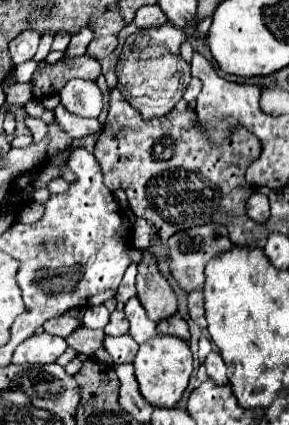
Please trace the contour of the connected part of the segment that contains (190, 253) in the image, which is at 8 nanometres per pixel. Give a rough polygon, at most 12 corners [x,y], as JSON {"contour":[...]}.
{"contour":[[203,224],[169,240],[171,274],[185,292],[205,262],[231,248],[227,228]]}

